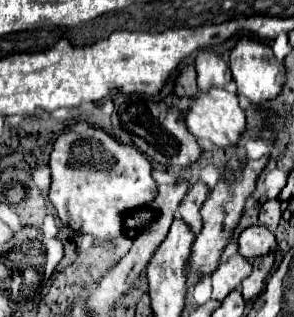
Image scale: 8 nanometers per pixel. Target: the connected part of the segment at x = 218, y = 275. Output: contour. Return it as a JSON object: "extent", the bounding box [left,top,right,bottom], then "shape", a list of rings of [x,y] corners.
{"extent":[213,253,251,301],"shape":[[[239,253],[233,255],[229,261],[221,263],[213,271],[213,299],[223,301],[231,291],[239,289],[243,279],[251,275],[251,261],[241,257]]]}

